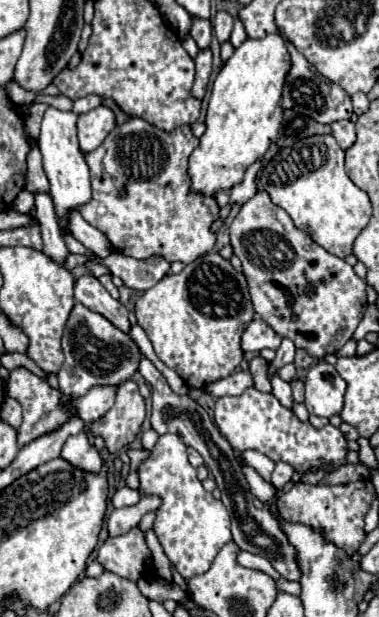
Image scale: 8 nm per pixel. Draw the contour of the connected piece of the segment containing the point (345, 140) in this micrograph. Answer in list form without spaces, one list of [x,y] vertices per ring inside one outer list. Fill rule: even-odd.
[[[336,121],[332,123],[332,135],[336,137],[338,145],[346,151],[356,141],[356,131],[352,121]]]

